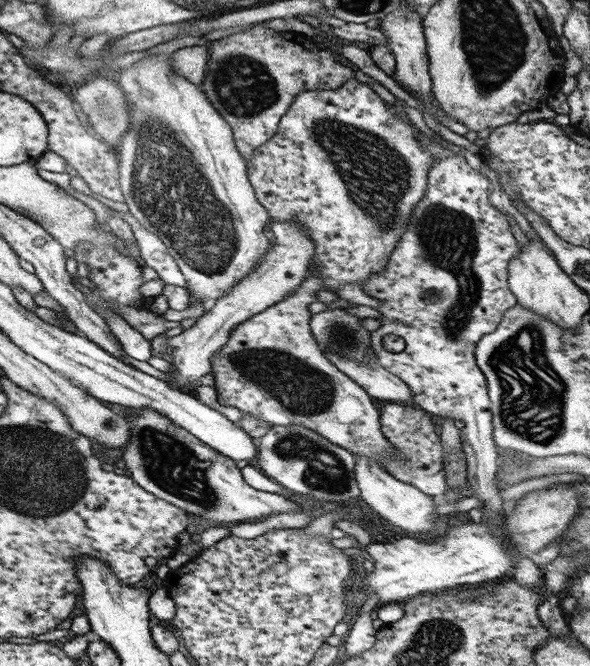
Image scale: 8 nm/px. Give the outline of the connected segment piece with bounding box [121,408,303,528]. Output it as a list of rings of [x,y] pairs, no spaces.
[[[150,408],[138,409],[138,417],[131,421],[130,437],[127,446],[121,451],[122,462],[125,462],[129,477],[149,494],[171,503],[192,514],[209,520],[211,524],[231,527],[246,520],[263,520],[284,512],[303,512],[295,502],[277,493],[255,490],[241,478],[235,462],[228,456],[219,454],[214,448],[207,446],[185,429],[173,424],[168,418]]]

